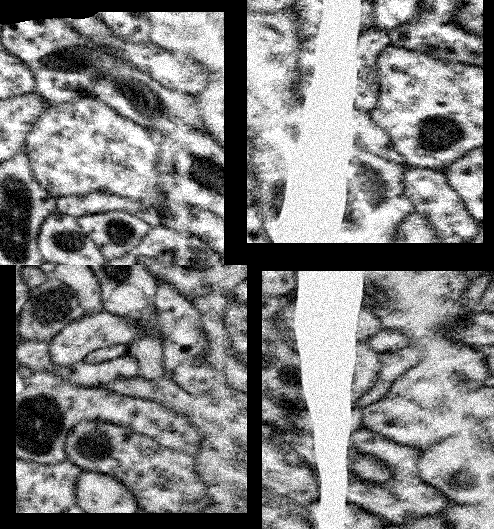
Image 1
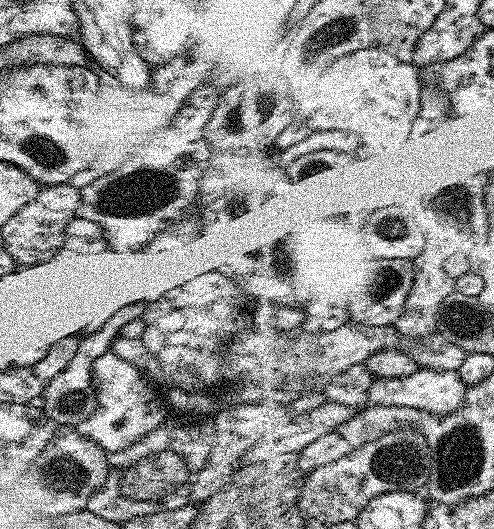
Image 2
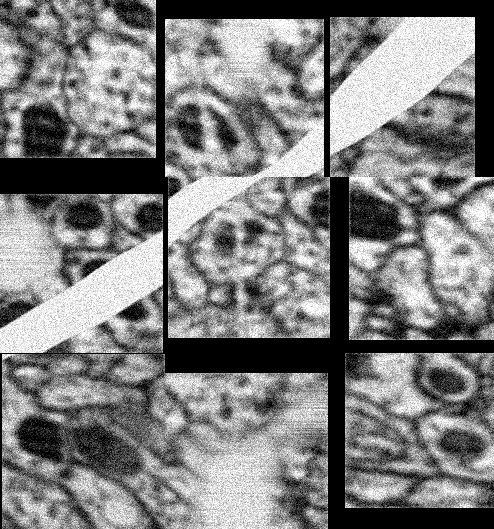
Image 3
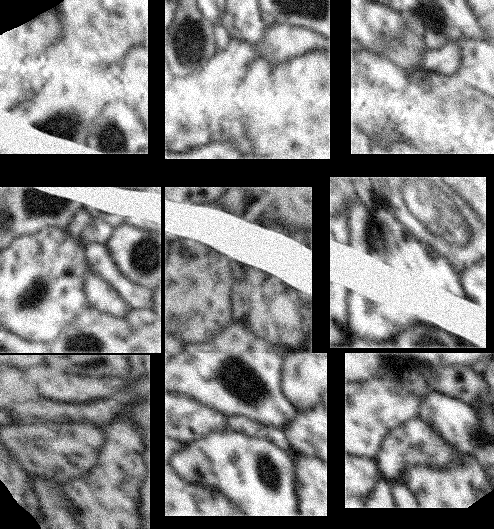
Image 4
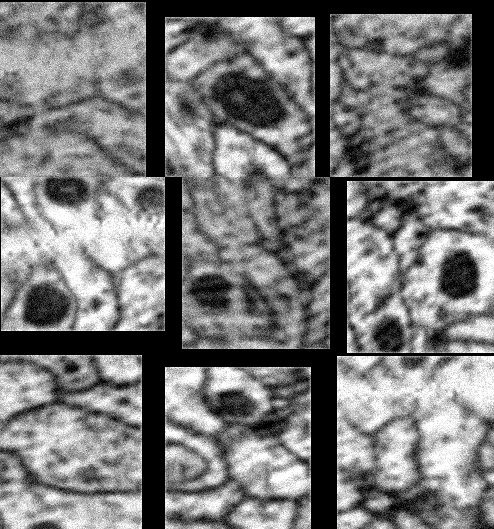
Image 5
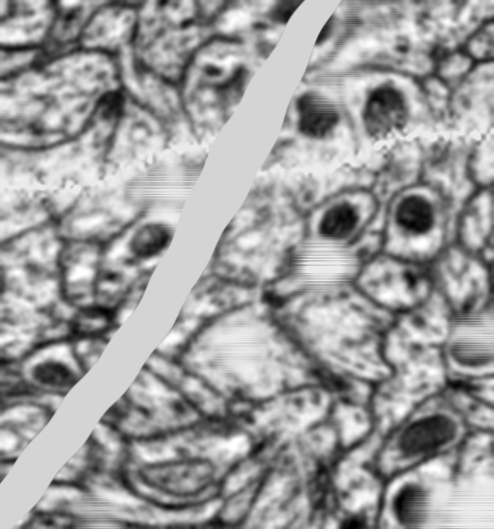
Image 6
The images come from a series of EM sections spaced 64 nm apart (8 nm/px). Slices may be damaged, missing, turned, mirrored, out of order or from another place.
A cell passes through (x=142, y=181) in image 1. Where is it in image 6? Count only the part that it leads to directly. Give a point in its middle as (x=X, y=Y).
(x=389, y=114)

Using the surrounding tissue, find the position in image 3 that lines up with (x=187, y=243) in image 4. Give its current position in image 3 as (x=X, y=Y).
(x=202, y=262)

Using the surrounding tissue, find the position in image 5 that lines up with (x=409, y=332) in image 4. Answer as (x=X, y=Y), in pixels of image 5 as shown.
(x=215, y=393)

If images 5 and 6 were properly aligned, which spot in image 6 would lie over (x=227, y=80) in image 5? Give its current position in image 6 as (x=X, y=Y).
(x=437, y=424)

